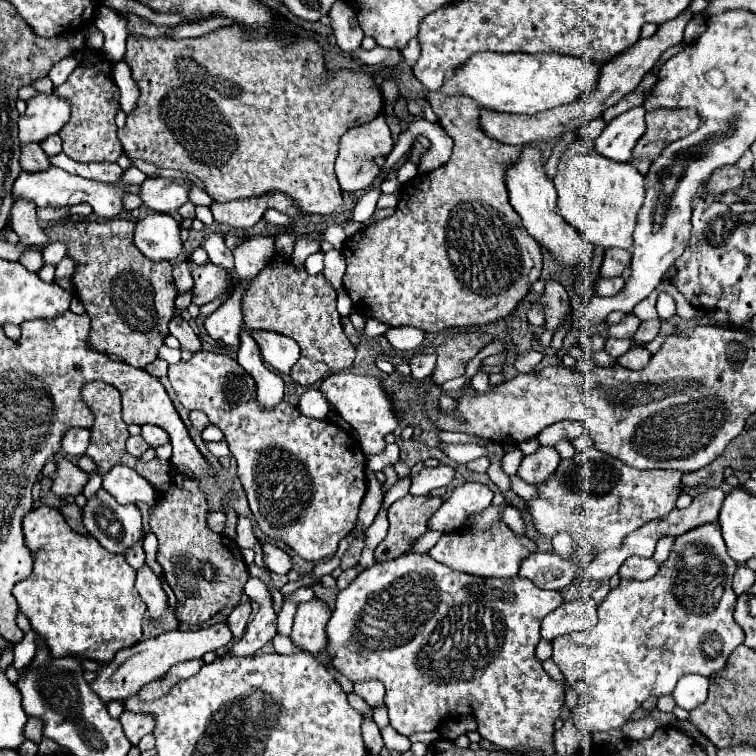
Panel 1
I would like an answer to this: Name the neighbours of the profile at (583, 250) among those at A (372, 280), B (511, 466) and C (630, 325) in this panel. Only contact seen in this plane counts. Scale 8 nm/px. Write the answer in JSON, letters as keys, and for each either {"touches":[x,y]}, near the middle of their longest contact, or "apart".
{"A":{"touches":[513,207]},"B":"apart","C":"apart"}

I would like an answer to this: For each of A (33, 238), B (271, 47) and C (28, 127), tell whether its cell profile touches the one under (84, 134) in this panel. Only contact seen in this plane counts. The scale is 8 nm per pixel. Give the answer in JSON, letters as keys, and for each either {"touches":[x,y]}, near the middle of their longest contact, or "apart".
{"A":"apart","B":{"touches":[119,141]},"C":{"touches":[69,106]}}

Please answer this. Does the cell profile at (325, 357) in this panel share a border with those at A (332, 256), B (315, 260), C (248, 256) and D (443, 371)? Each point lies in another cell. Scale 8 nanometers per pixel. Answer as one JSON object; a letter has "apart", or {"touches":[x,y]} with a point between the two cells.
{"A":{"touches":[329,281]},"B":{"touches":[311,273]},"C":{"touches":[259,271]},"D":"apart"}

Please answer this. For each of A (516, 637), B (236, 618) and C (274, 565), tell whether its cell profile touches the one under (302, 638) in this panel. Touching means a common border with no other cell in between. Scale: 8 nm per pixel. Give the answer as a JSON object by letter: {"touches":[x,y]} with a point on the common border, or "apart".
{"A":{"touches":[326,634]},"B":"apart","C":"apart"}

